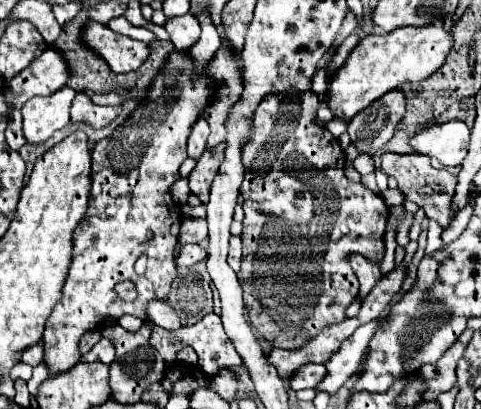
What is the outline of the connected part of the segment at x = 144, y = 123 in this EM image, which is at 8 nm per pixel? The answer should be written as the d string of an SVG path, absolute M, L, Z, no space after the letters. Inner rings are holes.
M172 52L164 72L158 74L152 82L152 88L148 90L148 96L140 102L140 106L134 110L134 114L112 134L112 138L106 138L98 142L92 148L92 182L88 192L88 212L84 214L84 220L74 230L72 236L72 264L70 272L66 276L60 304L52 310L52 314L46 320L46 330L42 336L44 344L44 364L48 366L50 374L60 374L80 360L80 348L78 342L88 330L96 330L102 324L116 322L124 314L138 316L144 320L144 304L148 300L166 300L172 284L172 252L178 244L178 230L182 224L182 212L180 206L170 196L170 186L180 178L178 168L188 158L186 156L186 138L192 130L192 124L198 120L198 116L212 104L212 94L216 86L214 82L204 74L194 78L192 74L192 60L188 52ZM158 84L172 84L158 92ZM152 230L152 238L146 236L146 232ZM140 254L148 254L148 270L144 276L138 276L134 272L134 262L140 258ZM122 280L134 280L138 298L134 302L124 302L116 296L114 286Z

